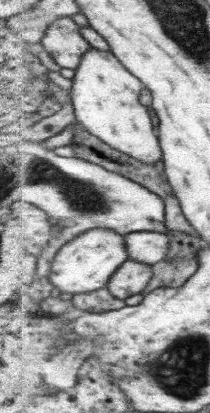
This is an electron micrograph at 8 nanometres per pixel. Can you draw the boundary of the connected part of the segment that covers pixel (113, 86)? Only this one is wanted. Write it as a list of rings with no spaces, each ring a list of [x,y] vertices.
[[[92,47],[83,54],[75,70],[69,95],[74,104],[76,120],[93,135],[139,161],[154,164],[163,157],[163,153],[150,109],[139,101],[144,89],[141,79],[137,79],[118,57],[110,51]]]

